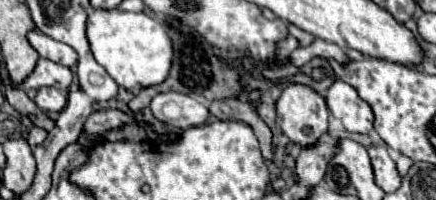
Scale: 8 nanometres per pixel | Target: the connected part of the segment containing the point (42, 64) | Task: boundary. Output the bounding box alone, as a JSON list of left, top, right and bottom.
[23,59,73,93]

